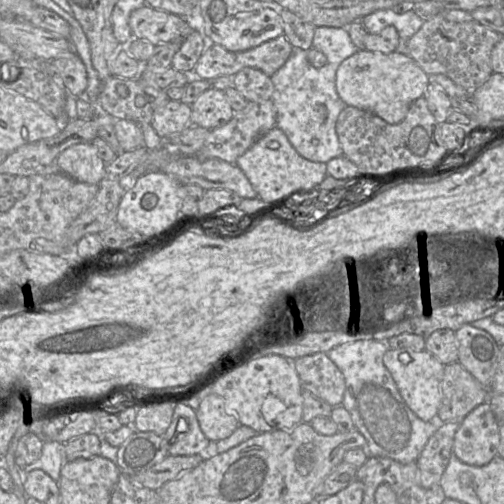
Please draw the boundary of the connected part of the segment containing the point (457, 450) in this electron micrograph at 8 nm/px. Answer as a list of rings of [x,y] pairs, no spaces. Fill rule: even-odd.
[[[485,402],[460,422],[454,436],[453,455],[465,464],[481,467],[498,455],[499,444],[497,420]]]

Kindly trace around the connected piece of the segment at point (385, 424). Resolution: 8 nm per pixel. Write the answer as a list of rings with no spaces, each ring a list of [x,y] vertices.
[[[359,339],[336,346],[327,355],[344,376],[345,393],[341,406],[349,412],[355,429],[366,439],[368,455],[409,464],[416,462],[428,440],[436,432],[438,422],[424,422],[407,407],[383,363],[383,356],[389,349],[387,341]]]

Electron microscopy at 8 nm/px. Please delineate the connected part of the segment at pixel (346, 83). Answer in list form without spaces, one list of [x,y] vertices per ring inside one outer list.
[[[358,50],[336,72],[336,90],[347,106],[371,112],[390,125],[404,120],[410,105],[426,93],[429,75],[409,56]]]

